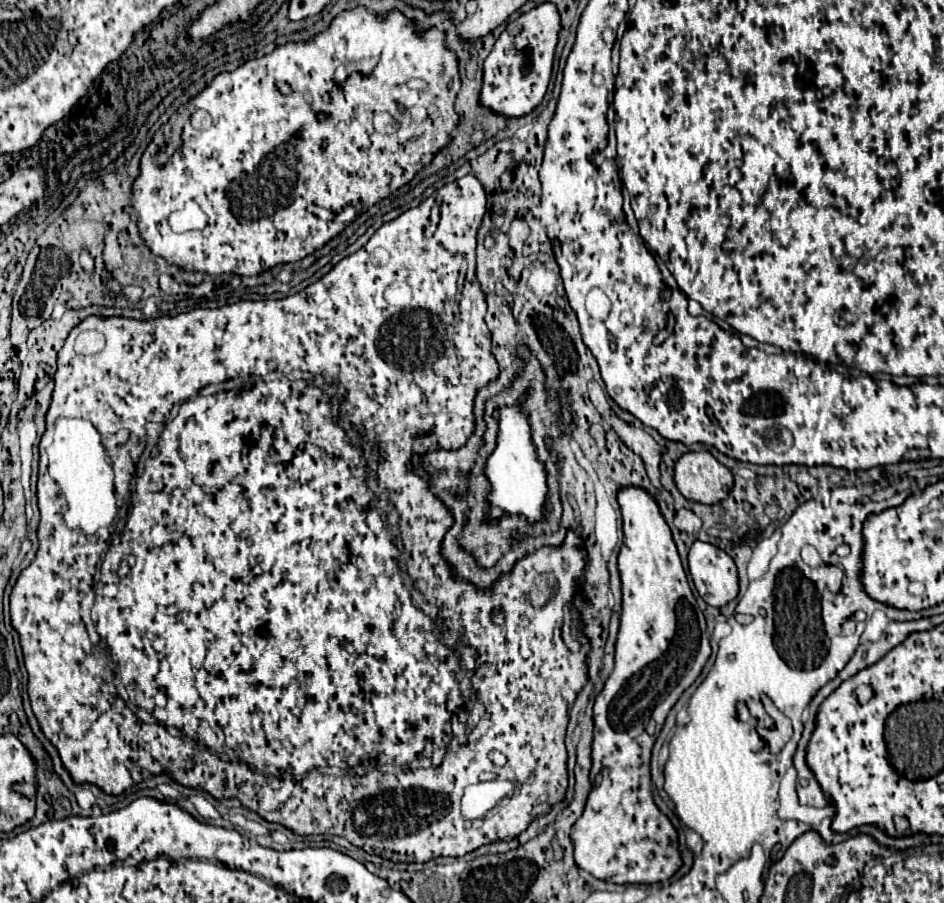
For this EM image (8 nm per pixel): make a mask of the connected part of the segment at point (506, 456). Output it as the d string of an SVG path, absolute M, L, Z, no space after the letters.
M517 406L497 408L493 417L499 420L499 440L493 456L487 460L485 474L491 482L491 502L493 506L507 510L509 514L523 514L529 522L541 520L545 510L545 494L547 494L547 474L543 464L537 460L535 448L529 436L527 418L519 414Z

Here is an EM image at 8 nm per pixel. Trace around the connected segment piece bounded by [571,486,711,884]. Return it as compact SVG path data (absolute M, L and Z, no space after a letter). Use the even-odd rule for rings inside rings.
M625 486L619 490L617 500L621 506L625 532L617 558L623 584L621 628L615 644L615 668L593 706L593 790L589 794L583 816L577 820L571 832L571 838L575 842L577 866L591 876L613 884L655 884L669 880L679 870L681 856L677 850L677 830L653 802L649 760L669 710L685 692L685 688L689 688L699 678L711 656L711 644L707 622L695 606L695 596L693 590L689 590L689 582L685 580L685 570L673 542L671 528L665 522L655 496L651 496L645 488ZM651 720L655 724L653 736L647 730Z

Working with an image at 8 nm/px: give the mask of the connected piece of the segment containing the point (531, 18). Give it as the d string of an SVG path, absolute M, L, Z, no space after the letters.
M543 2L527 14L521 14L517 20L509 22L485 60L481 104L511 118L529 114L547 92L559 30L561 16L557 6L551 2Z

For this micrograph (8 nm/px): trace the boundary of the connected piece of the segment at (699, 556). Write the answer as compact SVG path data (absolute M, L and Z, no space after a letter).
M697 540L689 550L689 572L707 604L719 608L737 596L737 568L721 548Z

